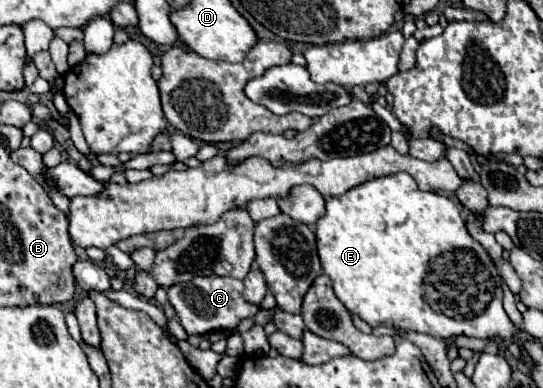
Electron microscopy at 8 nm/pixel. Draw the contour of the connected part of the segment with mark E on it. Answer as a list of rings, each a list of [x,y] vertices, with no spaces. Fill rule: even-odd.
[[[391,174],[391,176],[381,176],[381,178],[373,178],[367,180],[351,190],[347,190],[341,196],[329,198],[327,200],[327,212],[325,216],[321,216],[317,220],[317,252],[321,258],[321,266],[323,272],[331,278],[333,290],[337,294],[337,298],[347,306],[349,312],[353,312],[355,316],[359,316],[361,320],[365,320],[371,328],[375,326],[393,326],[399,330],[411,330],[411,332],[421,332],[421,334],[431,334],[437,338],[453,338],[453,336],[473,336],[473,338],[503,338],[503,340],[511,340],[513,336],[519,334],[519,328],[509,320],[509,316],[503,310],[503,290],[501,290],[501,276],[493,264],[493,260],[489,258],[489,254],[485,252],[485,248],[471,238],[471,234],[465,228],[465,222],[457,210],[457,206],[437,194],[437,192],[423,192],[415,186],[415,180],[405,174]]]

